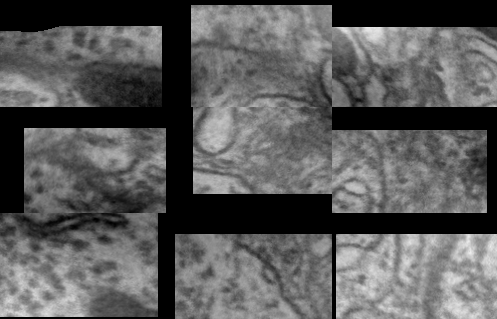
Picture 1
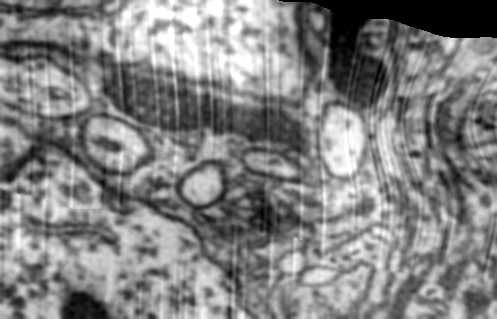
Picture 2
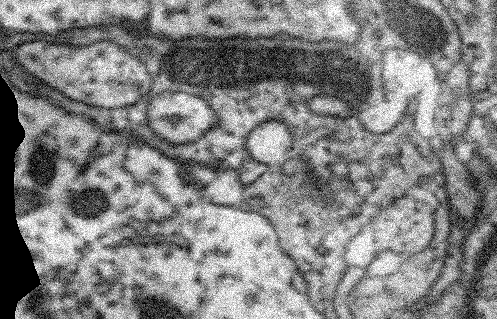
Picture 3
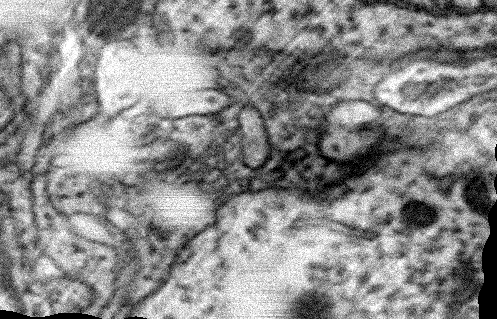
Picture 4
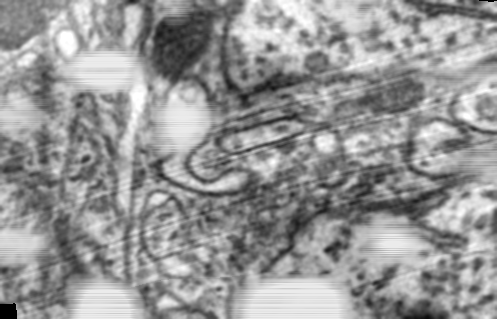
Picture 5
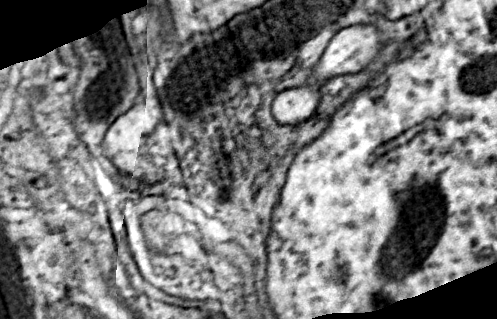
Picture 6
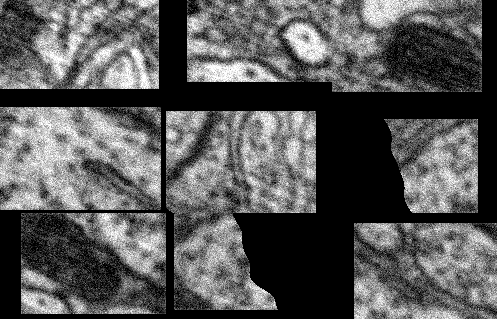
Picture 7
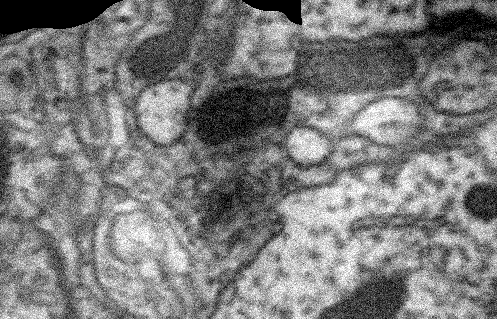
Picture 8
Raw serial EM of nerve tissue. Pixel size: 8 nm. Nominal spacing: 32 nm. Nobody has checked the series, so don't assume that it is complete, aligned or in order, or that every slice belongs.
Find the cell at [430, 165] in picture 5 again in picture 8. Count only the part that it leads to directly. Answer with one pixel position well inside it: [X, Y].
[388, 122]

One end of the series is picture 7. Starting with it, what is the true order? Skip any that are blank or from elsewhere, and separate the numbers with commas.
7, 6, 8, 3, 2, 1, 4, 5

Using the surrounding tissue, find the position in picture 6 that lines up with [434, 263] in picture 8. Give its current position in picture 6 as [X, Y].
[458, 157]

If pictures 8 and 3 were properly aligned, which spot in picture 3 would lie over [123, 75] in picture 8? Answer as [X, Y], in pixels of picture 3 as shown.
[452, 48]

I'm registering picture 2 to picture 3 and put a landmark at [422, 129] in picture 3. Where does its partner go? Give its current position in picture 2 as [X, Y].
[385, 168]

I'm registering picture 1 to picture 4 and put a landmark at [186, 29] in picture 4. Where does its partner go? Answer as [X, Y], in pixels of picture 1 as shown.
[272, 34]

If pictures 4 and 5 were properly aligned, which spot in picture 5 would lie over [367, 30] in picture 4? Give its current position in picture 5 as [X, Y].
[434, 41]

